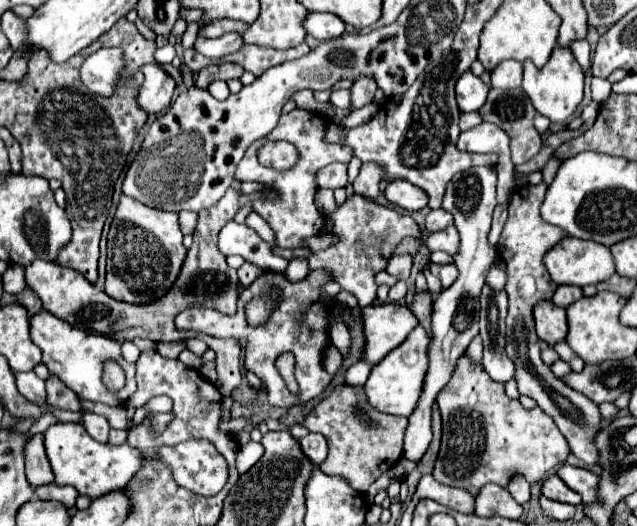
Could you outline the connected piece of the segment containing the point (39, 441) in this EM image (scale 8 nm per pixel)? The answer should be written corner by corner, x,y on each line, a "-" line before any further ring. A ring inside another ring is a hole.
43,433
33,435
25,445
25,475
33,487
53,483
53,471
43,447

